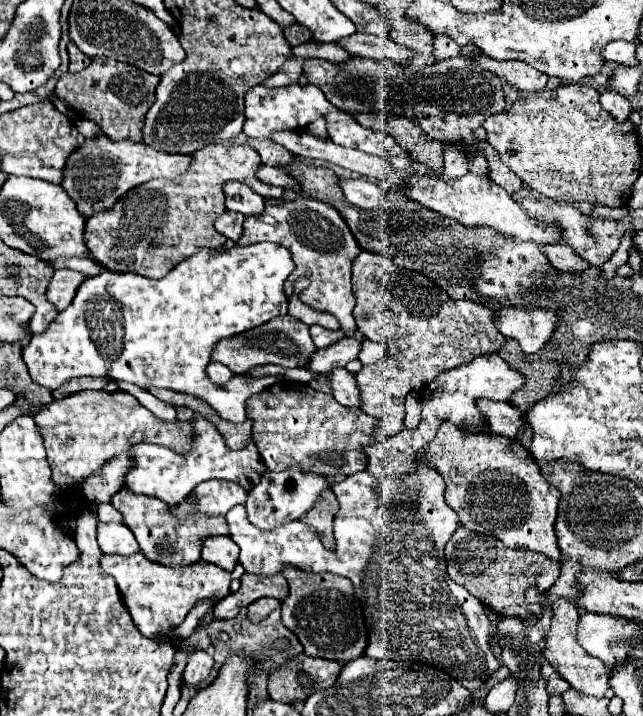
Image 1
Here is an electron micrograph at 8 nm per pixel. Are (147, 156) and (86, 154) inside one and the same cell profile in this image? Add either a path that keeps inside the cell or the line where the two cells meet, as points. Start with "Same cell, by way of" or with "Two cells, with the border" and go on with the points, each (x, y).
Same cell, by way of (116, 152)

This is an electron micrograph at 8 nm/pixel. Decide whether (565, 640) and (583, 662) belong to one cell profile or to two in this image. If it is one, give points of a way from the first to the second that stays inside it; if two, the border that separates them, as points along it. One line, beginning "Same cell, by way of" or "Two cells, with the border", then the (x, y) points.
Same cell, by way of (572, 658)

